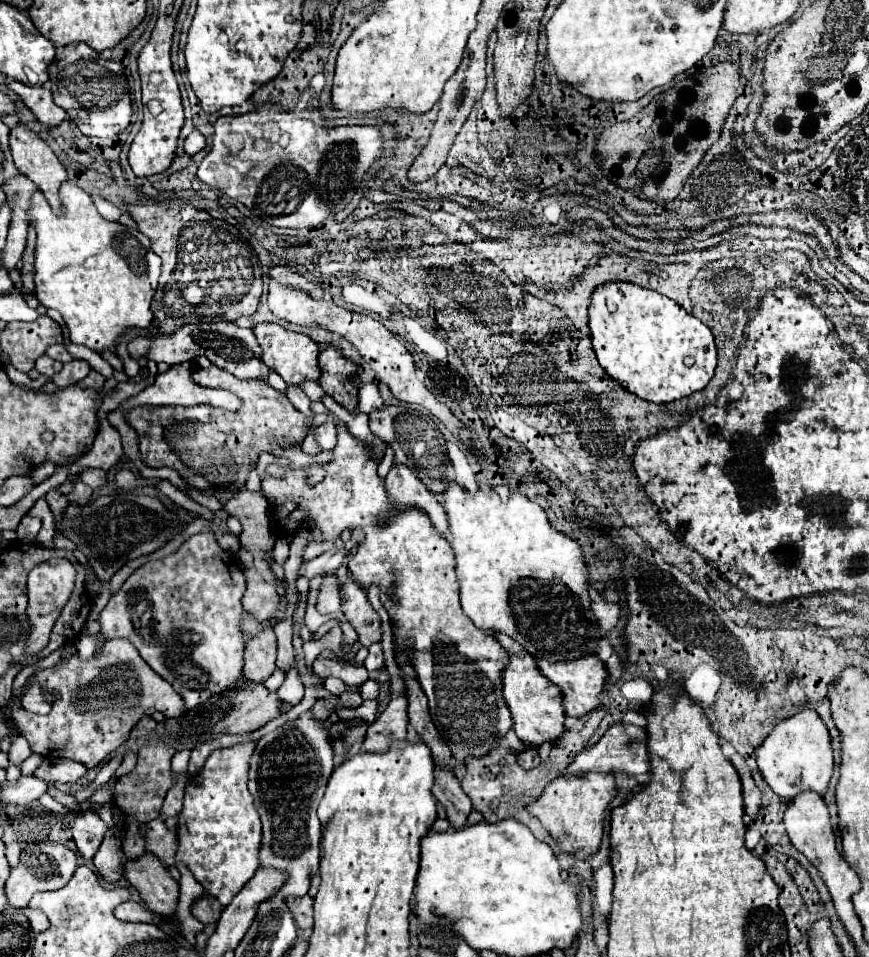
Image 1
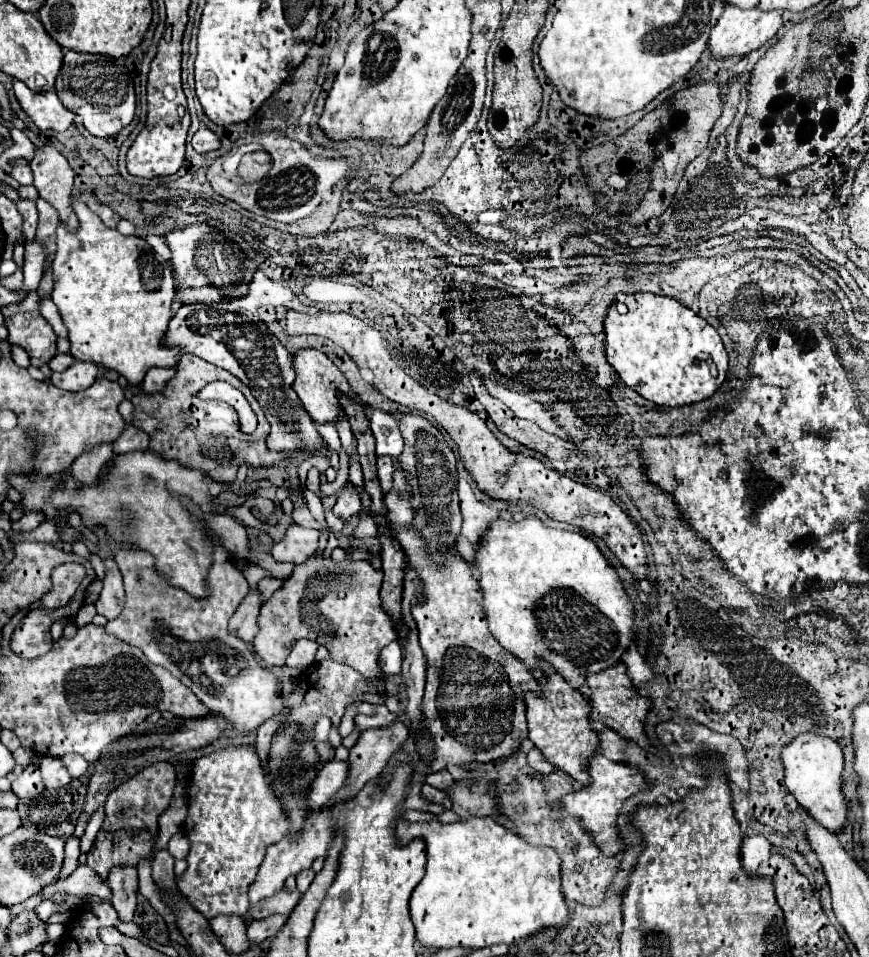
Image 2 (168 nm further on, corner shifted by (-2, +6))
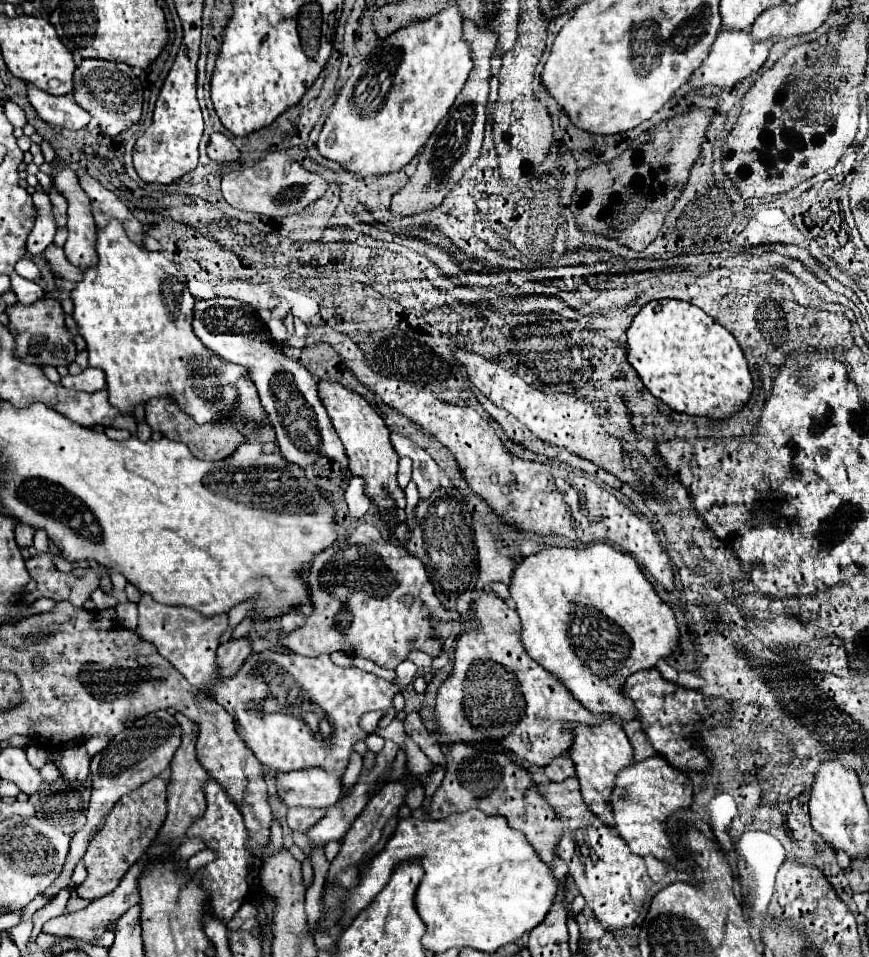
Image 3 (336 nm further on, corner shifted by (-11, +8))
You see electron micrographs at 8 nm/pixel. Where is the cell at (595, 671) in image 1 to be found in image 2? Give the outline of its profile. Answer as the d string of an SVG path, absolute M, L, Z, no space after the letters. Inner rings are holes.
M618 663L614 667L608 667L600 673L588 673L586 675L586 685L588 685L588 701L592 705L590 719L606 723L610 729L616 729L622 737L636 741L644 749L652 749L650 741L644 735L644 717L648 709L652 707L652 701L648 697L640 697L632 685L632 681L626 675L626 665Z

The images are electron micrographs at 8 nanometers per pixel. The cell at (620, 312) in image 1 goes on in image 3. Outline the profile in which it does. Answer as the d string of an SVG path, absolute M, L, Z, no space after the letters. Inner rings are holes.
M661 299L647 303L633 319L627 331L627 345L629 345L629 363L639 373L645 387L651 391L651 395L661 399L673 411L723 421L737 415L751 399L753 379L737 339L715 319L711 319L705 311L693 307L691 303L675 299Z

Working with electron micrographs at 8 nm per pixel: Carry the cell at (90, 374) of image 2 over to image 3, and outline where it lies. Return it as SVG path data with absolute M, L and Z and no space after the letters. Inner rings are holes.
M87 367L81 375L67 375L67 377L63 377L61 385L67 387L67 389L95 393L99 389L105 389L105 373L101 369Z

